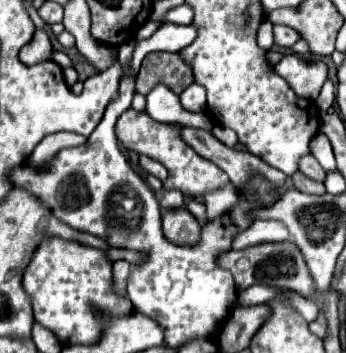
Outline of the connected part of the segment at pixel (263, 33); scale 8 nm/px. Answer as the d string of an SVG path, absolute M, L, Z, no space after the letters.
M264 19L264 23L258 27L258 37L256 37L256 41L258 41L258 45L266 51L270 51L272 49L272 45L274 45L274 39L272 39L272 23L268 21L268 19Z

